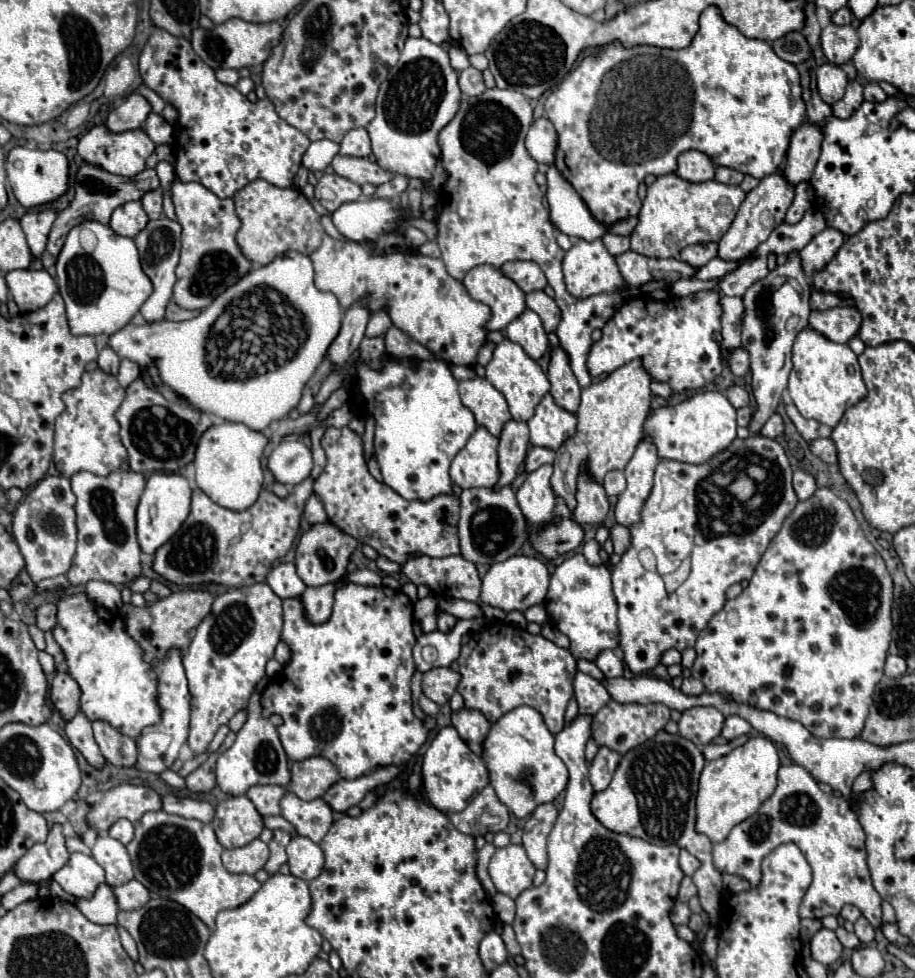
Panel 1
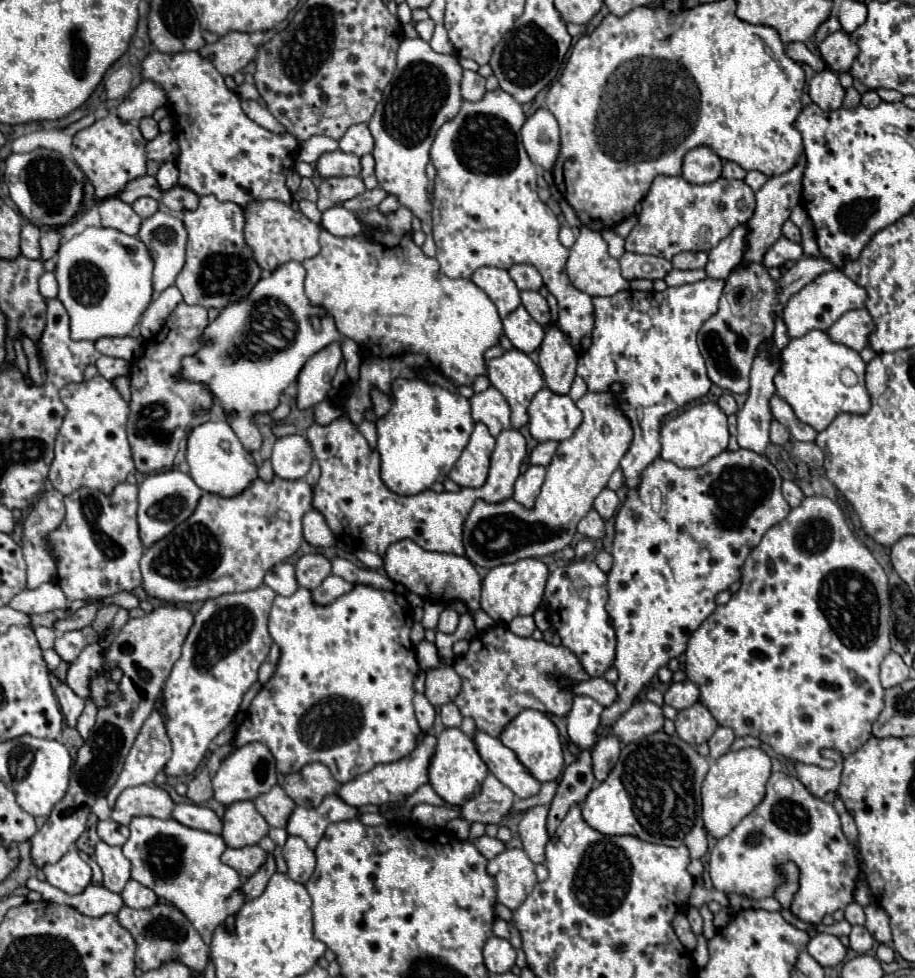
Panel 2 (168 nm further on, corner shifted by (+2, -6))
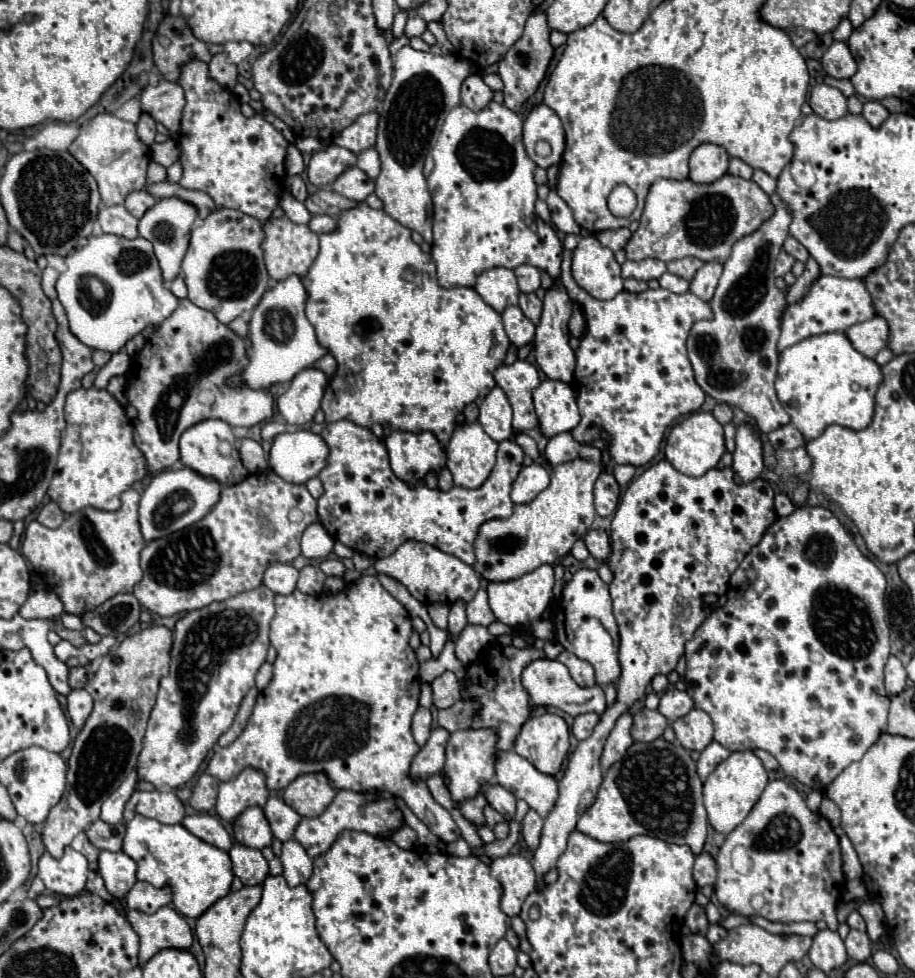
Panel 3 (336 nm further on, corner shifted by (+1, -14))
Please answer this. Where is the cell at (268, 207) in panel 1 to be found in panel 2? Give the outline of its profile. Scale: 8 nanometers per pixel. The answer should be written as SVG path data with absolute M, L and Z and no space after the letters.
M253 200L245 206L245 242L253 252L255 262L263 270L275 270L289 260L303 262L319 254L321 226L313 224L303 212L279 200Z

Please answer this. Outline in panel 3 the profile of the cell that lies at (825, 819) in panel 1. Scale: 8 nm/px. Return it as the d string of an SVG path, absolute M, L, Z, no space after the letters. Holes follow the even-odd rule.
M784 780L768 782L746 820L726 836L716 862L718 878L714 894L730 912L748 918L762 916L782 924L824 920L830 930L838 928L836 902L844 888L838 838L830 822L820 814L814 814L798 790ZM738 844L746 846L754 860L750 874L740 874L732 868L730 854ZM752 904L760 904L760 910Z

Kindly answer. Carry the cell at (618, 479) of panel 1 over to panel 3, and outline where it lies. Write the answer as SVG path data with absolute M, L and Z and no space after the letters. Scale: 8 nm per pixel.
M624 464L624 466L614 466L612 468L612 474L614 474L614 478L618 480L618 484L620 486L626 486L626 484L630 484L630 480L636 476L636 466L632 466L632 464Z

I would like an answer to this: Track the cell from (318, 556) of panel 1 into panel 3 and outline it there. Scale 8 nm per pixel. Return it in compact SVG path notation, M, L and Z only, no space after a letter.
M304 566L300 570L300 578L298 578L298 590L304 594L320 594L322 586L324 586L324 572L314 568L314 566Z

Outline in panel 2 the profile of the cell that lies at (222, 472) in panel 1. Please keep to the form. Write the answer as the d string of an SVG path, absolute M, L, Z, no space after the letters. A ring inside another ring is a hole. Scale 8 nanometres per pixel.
M205 422L197 426L187 442L187 462L191 468L191 478L195 484L209 492L217 494L221 498L233 498L243 494L255 480L257 480L257 464L249 450L239 442L235 432L227 422ZM229 442L229 448L223 448L221 444Z

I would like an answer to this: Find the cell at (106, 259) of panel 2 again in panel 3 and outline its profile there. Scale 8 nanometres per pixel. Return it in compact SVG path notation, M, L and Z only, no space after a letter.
M116 234L90 236L88 244L84 248L80 248L72 256L66 256L66 266L68 266L66 272L62 272L56 282L58 300L62 302L62 306L68 314L70 330L74 332L74 336L78 340L82 340L82 344L86 344L94 350L104 350L110 354L118 352L120 348L124 348L124 344L130 338L134 338L136 334L140 334L152 326L158 326L178 306L178 298L168 290L168 286L162 278L162 270L154 256L152 244L139 234L134 240L128 240L128 238L116 236Z

